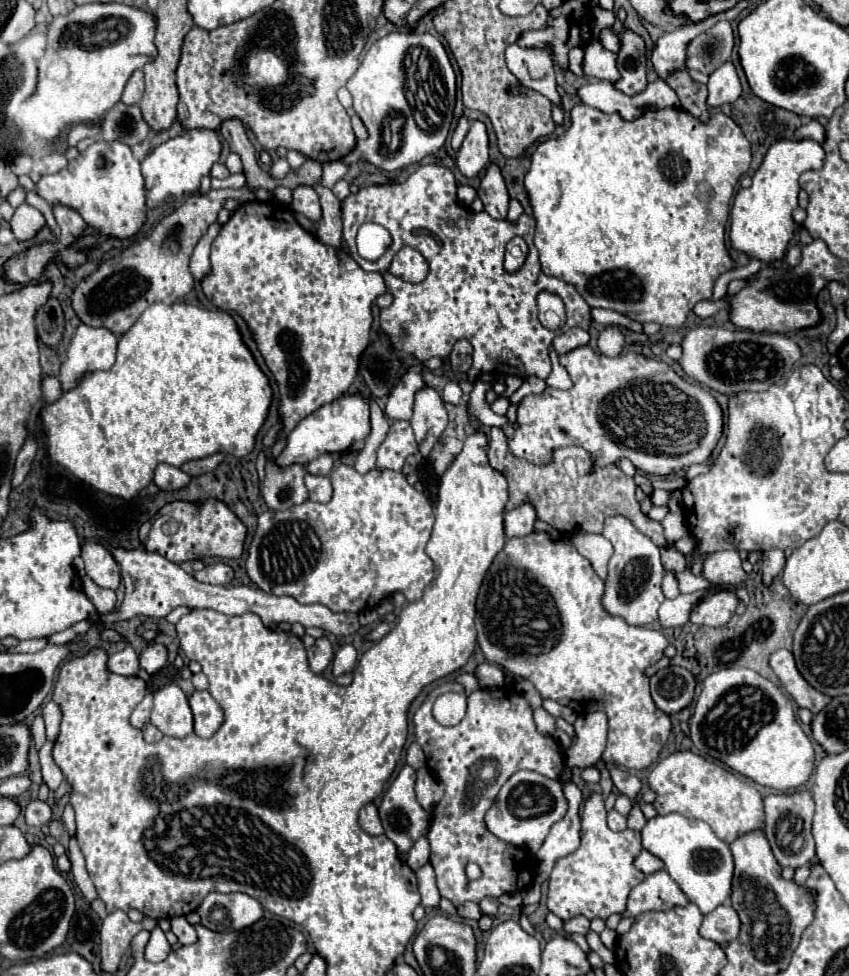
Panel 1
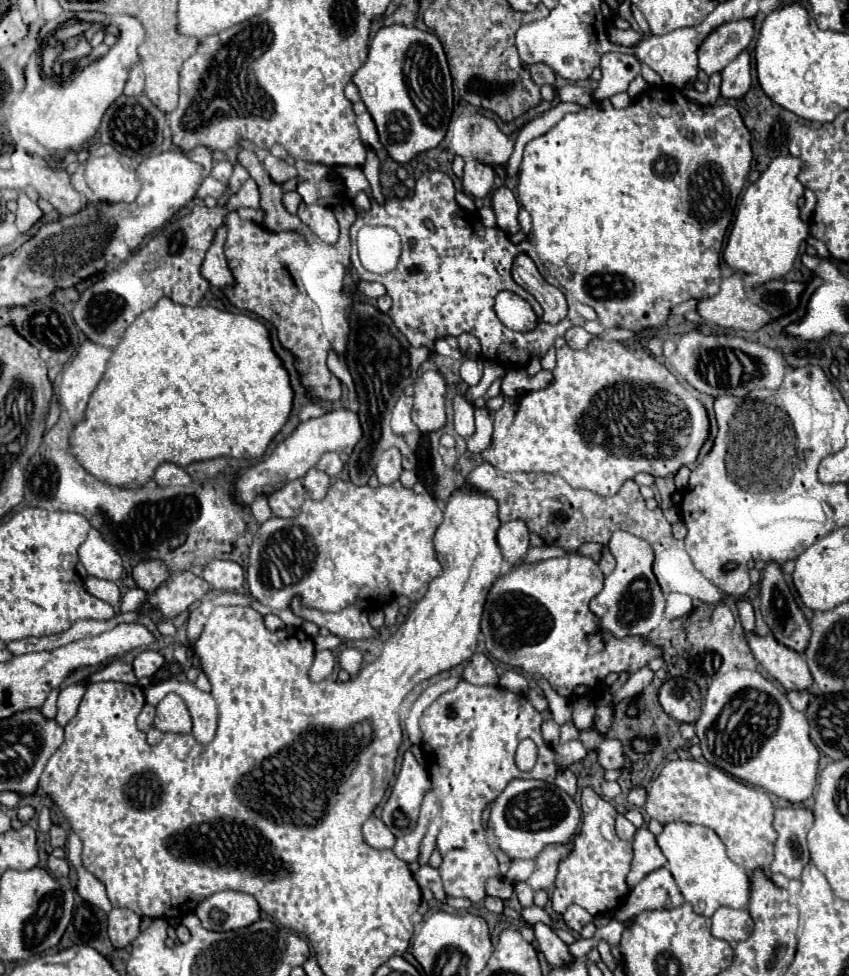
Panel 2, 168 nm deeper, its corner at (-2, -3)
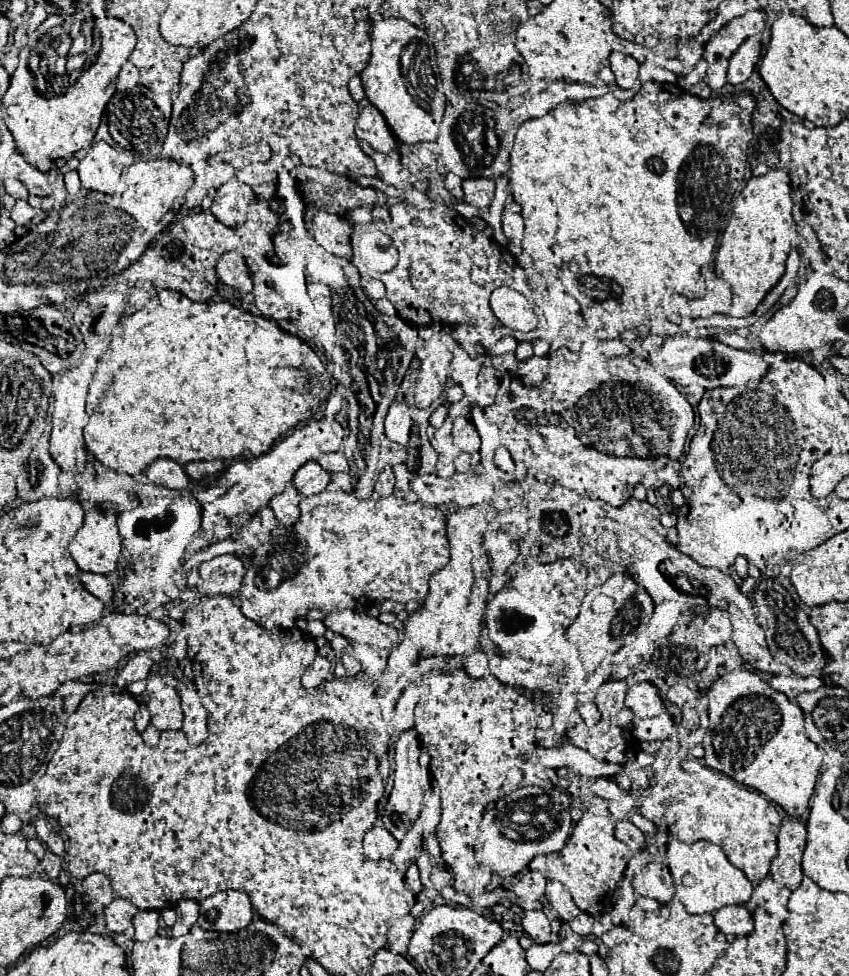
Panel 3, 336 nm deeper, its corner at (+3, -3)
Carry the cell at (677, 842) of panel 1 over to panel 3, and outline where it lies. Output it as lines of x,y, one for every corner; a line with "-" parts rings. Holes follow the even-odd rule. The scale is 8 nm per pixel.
671,839
665,847
665,865
677,887
677,899
685,905
685,911
691,915
715,913
723,905
745,905
751,899
753,885
739,871
731,865
723,853
723,849
711,841
679,841

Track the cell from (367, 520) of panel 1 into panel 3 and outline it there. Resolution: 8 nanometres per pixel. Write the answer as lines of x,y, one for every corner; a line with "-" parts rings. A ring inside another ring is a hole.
325,489
317,495
311,497
303,497
301,499
301,517
295,525
291,527
283,527
283,525
275,525
275,529
271,529
271,537
263,543
265,553
251,555
251,565
245,569
245,579
243,579
243,589
241,589
241,599
249,601
253,605
253,613
257,615
259,621
265,623
267,629
291,629
295,625
295,621
299,617
303,617
307,611
311,609
319,609
323,613
333,613
345,607
351,609
369,609
373,603
381,603
385,599
395,601
395,603
407,603
407,601
421,601
427,593
427,579
445,565
447,561
447,539
445,539
445,515
441,513
439,507
433,505
423,505
421,501
417,503
407,503
405,499
399,499
395,495
391,497
377,497
377,499
367,499
367,501
359,501
357,497
351,497
349,493
343,493
339,489

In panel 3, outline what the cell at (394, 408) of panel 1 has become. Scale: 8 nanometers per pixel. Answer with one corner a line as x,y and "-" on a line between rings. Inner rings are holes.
393,403
385,419
385,435
397,445
405,445
411,433
411,425
413,425
413,419
411,419
409,407
405,403

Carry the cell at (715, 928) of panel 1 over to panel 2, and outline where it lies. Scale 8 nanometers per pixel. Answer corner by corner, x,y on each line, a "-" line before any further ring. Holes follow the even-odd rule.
720,907
712,915
712,935
728,943
738,943
748,939
752,935
752,929
754,921
746,909

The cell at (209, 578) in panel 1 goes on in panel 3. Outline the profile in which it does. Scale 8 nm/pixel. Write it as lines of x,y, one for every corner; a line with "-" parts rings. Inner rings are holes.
223,555
215,557
199,567
199,577
201,577
201,589
203,593
225,593
233,595
241,589
241,573
243,567
237,557
233,555

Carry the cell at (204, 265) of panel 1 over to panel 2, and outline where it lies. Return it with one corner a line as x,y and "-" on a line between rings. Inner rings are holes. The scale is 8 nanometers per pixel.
210,249
206,253
206,259
204,259
204,265
202,265
202,273
204,277
214,285
214,287
232,287
234,285
234,277
232,277
232,271
226,263
226,257
224,255
216,255
216,249

